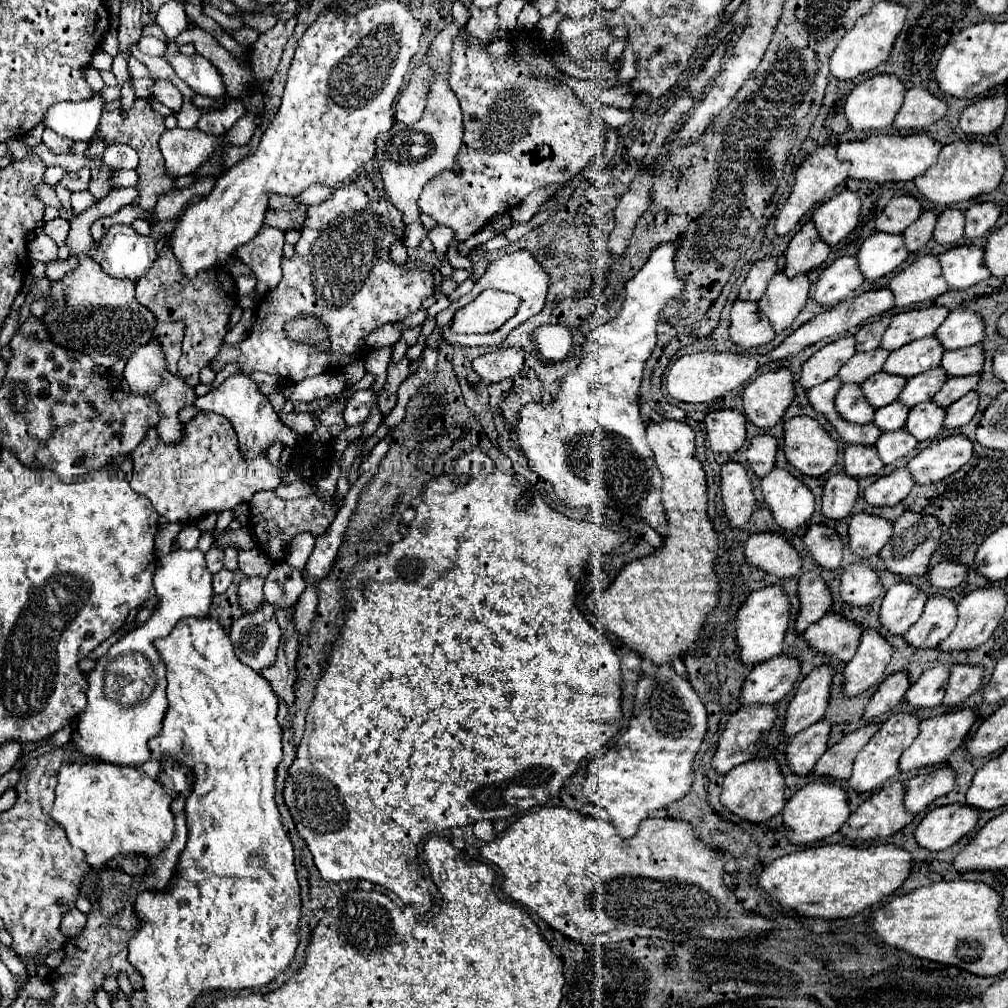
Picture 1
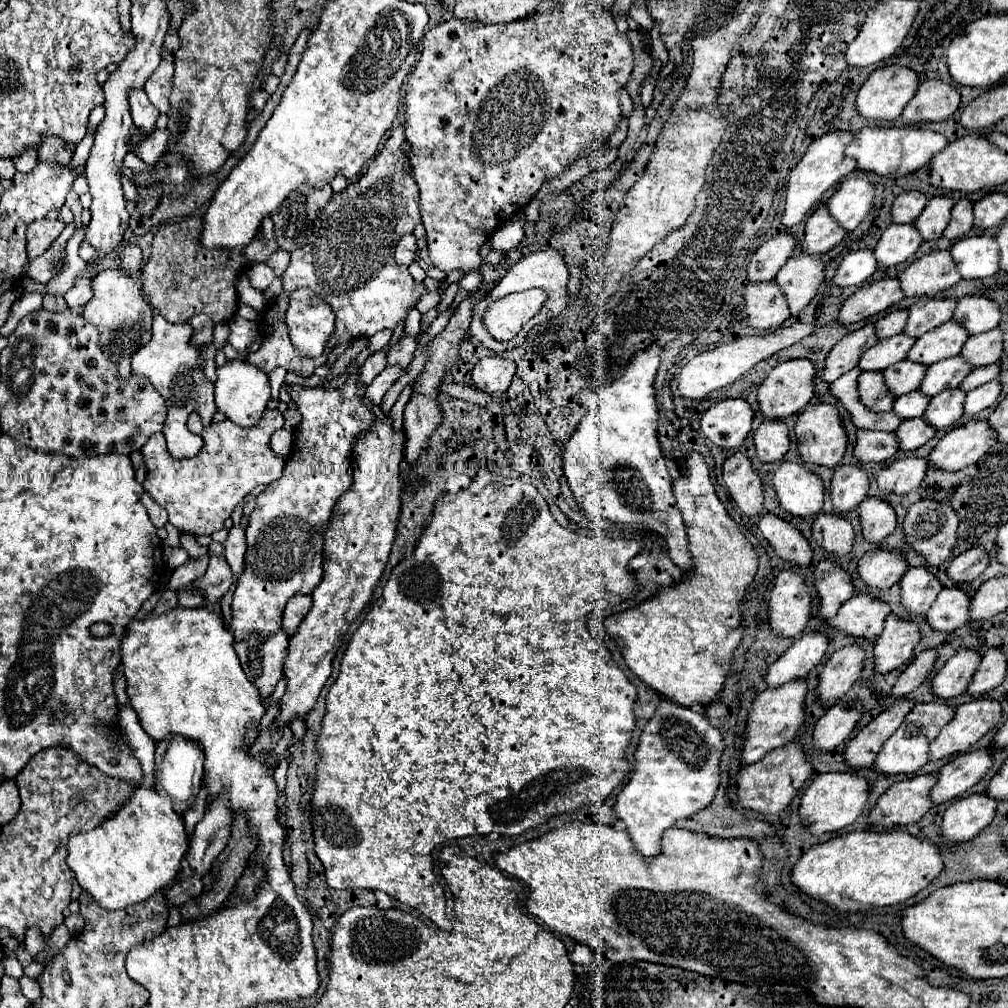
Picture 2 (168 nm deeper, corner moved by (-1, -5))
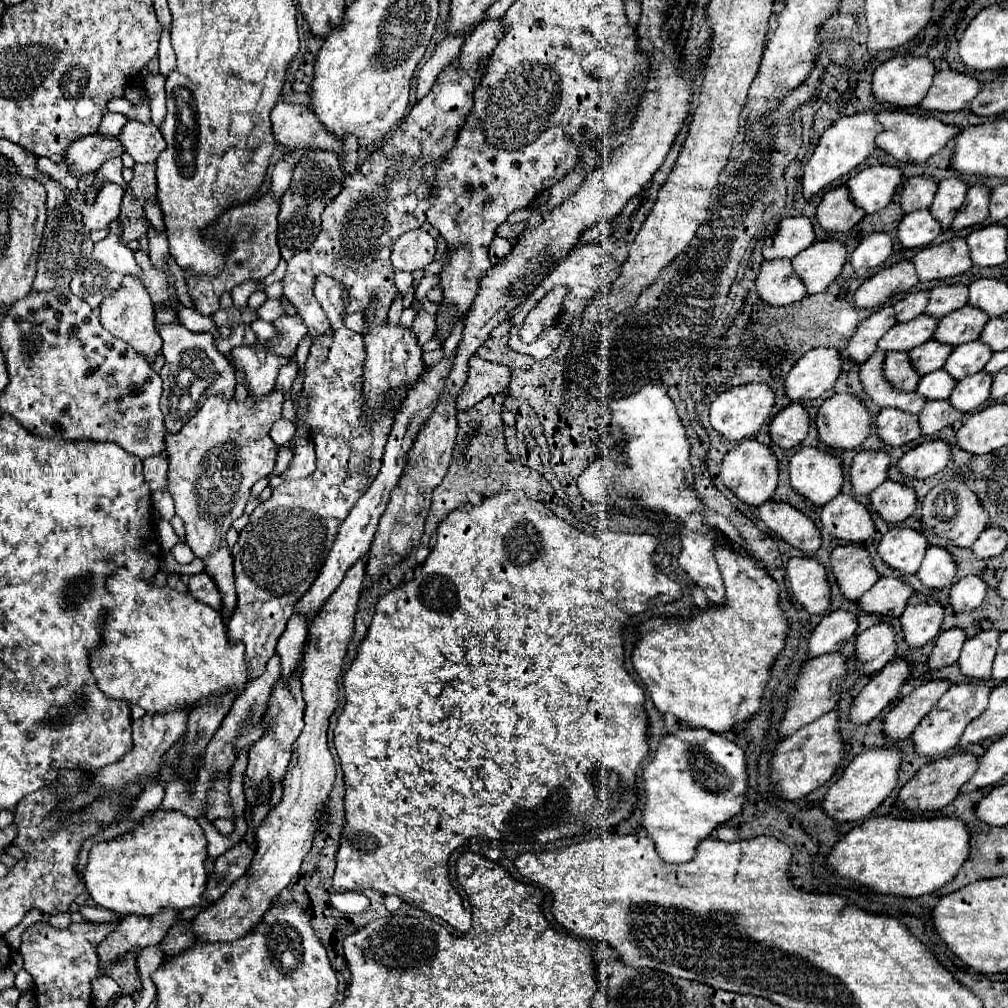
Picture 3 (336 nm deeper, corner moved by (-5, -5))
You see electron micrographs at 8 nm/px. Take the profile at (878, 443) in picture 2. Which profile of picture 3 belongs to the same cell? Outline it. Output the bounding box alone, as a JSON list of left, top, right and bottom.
[875,410,921,448]

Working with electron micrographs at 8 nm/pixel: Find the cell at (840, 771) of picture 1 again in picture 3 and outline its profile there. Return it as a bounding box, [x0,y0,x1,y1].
[883,680,951,740]

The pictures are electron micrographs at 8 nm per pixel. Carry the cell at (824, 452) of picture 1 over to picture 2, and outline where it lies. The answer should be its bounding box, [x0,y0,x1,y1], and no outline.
[795,404,847,466]

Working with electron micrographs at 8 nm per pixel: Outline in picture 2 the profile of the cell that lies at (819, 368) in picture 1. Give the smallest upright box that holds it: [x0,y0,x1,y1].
[823,322,877,382]

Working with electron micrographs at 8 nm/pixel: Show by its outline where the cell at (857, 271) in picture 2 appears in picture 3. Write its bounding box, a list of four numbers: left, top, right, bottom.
[851,232,893,272]

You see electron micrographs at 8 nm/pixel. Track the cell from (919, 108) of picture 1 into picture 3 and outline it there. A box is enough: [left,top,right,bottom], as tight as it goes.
[919,70,979,112]

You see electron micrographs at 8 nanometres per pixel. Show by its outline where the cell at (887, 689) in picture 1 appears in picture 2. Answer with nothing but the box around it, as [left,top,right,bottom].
[893,648,937,698]

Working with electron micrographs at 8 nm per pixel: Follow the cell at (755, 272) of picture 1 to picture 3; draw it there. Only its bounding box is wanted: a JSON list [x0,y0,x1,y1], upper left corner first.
[763,216,815,260]

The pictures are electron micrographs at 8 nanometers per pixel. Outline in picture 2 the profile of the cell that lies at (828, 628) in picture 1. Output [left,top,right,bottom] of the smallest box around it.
[829,594,891,638]

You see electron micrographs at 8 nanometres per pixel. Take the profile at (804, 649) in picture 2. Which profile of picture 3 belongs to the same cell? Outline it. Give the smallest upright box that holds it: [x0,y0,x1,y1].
[807,610,857,658]

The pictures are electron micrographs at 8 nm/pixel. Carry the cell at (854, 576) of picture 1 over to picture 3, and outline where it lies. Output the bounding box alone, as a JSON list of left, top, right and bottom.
[879,528,927,576]

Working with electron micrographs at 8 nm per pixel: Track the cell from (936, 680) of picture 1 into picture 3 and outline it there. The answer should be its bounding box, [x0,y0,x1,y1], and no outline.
[957,630,999,680]

